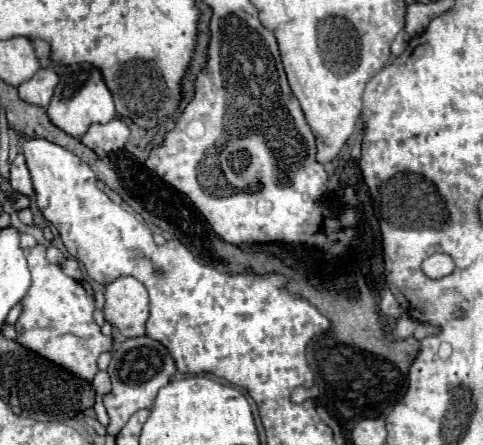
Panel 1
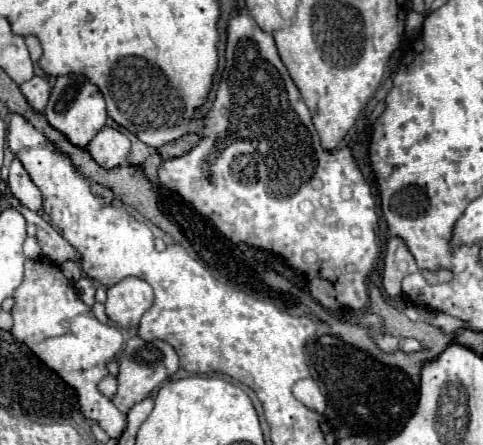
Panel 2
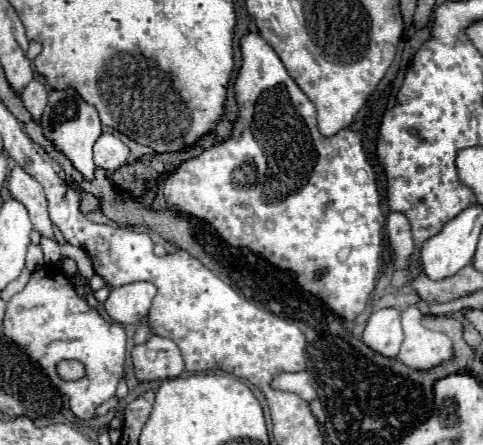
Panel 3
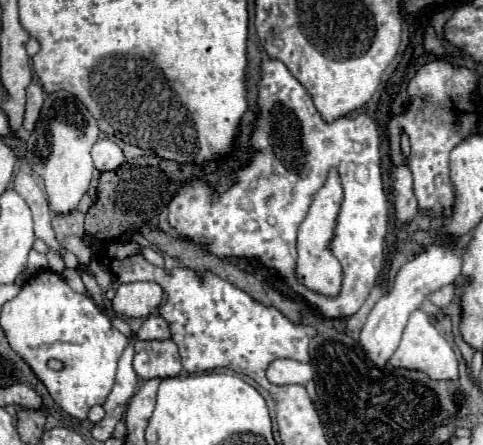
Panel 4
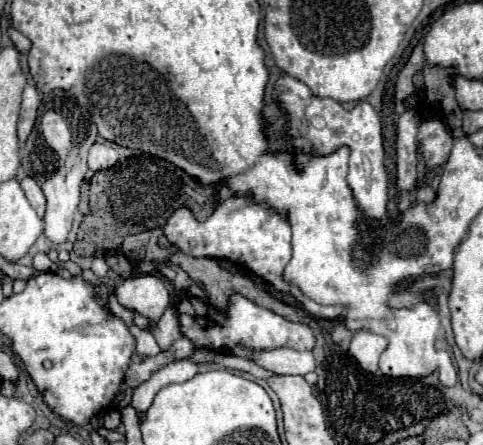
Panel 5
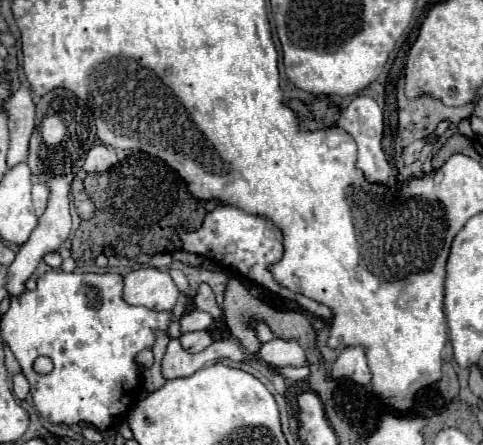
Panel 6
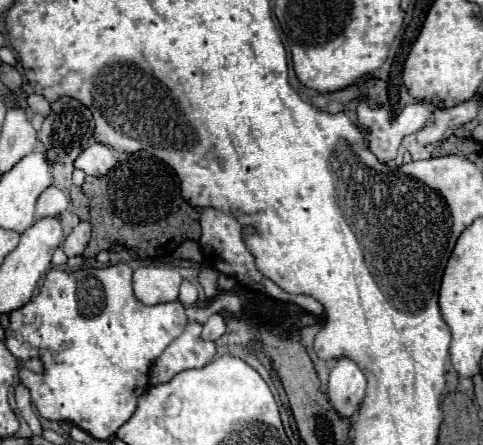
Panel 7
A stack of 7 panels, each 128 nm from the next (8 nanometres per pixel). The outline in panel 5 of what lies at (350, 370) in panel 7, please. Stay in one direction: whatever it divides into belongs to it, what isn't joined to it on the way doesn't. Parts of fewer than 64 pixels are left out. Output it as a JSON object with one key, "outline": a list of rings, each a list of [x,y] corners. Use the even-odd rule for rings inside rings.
{"outline":[[[362,330],[362,332],[354,334],[348,352],[356,358],[356,362],[362,370],[366,370],[370,374],[376,374],[378,372],[378,358],[384,352],[386,344],[388,342],[386,342],[384,336]]]}

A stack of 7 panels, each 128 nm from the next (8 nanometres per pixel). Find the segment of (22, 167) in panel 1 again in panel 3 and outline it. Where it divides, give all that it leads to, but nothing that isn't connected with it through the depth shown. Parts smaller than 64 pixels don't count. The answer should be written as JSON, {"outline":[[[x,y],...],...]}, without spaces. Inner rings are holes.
{"outline":[[[16,166],[10,172],[8,188],[10,188],[10,194],[26,206],[26,210],[30,214],[30,220],[34,224],[34,230],[40,232],[40,236],[44,236],[44,238],[56,240],[54,226],[48,218],[44,188],[30,174],[26,174],[20,166]]]}

